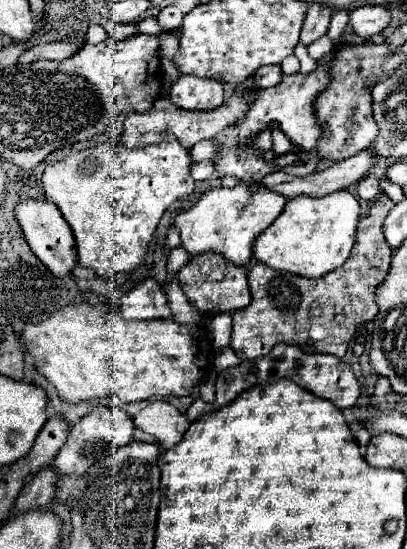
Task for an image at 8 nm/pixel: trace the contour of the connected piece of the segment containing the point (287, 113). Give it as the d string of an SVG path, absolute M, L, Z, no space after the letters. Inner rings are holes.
M316 69L310 75L282 75L282 81L276 87L268 89L246 89L242 91L250 101L246 115L240 123L226 127L220 135L216 135L212 141L220 145L220 149L214 155L214 171L218 175L230 175L240 181L260 181L266 175L274 171L282 171L288 175L304 177L308 173L316 171L318 155L316 155L316 139L322 135L320 125L314 119L314 99L320 91L328 85L328 73L326 69ZM262 129L280 129L292 143L290 153L276 155L274 151L258 151L254 147L254 135Z

